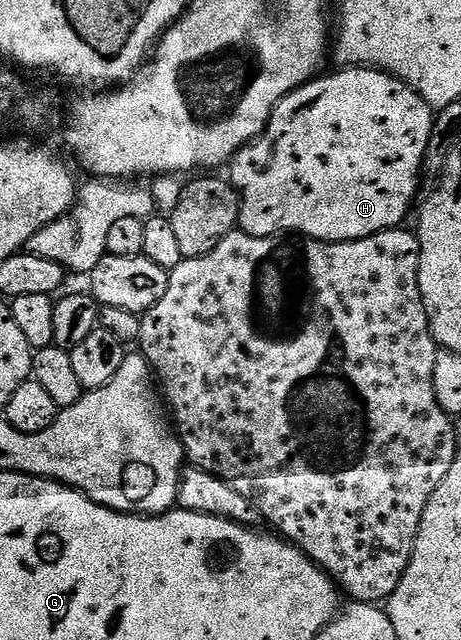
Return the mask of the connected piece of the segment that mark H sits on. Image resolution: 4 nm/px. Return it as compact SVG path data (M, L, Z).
M342 68L339 74L330 74L327 78L315 77L299 90L293 90L278 101L265 130L254 141L243 146L229 163L228 181L238 193L238 226L241 233L268 238L293 232L298 236L315 238L317 242L355 242L385 230L401 227L418 194L418 182L422 178L422 161L428 148L428 140L434 131L435 111L410 86L404 85L399 78L393 78L383 70L369 68Z

